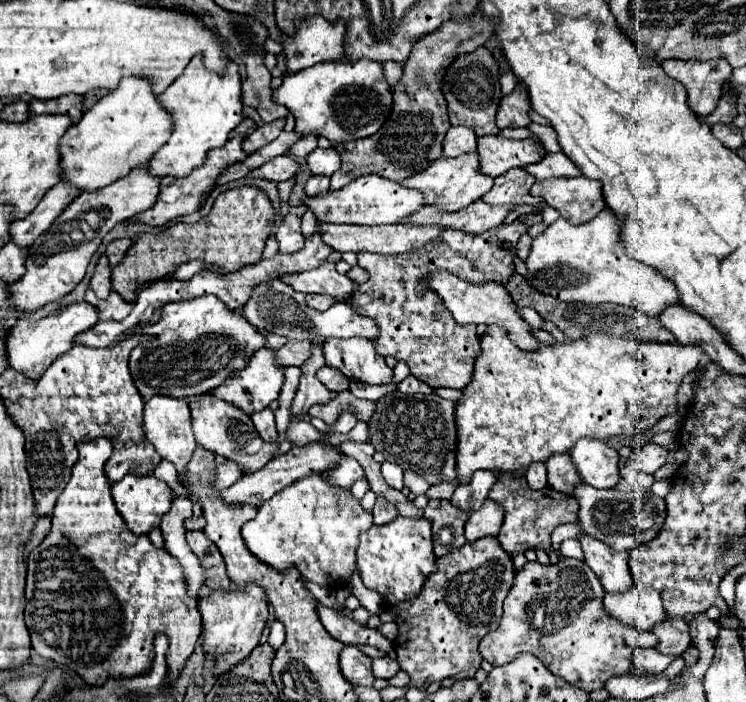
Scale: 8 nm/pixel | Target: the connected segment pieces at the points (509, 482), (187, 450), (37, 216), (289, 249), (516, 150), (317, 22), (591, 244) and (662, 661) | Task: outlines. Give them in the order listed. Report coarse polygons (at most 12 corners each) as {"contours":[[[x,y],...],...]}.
{"contours":[[[501,473],[489,497],[505,507],[497,539],[509,555],[539,545],[577,521],[575,497],[533,491]],[[187,399],[145,403],[145,435],[185,471],[197,443]],[[69,181],[51,187],[25,219],[11,239],[31,245],[67,209],[81,189]],[[287,213],[277,229],[281,253],[303,247],[301,217]],[[537,135],[521,141],[479,139],[483,173],[499,177],[513,167],[541,161]],[[297,23],[283,53],[291,73],[343,57],[345,25]],[[605,207],[533,239],[529,285],[567,303],[655,315],[671,281],[627,255]],[[635,649],[633,665],[651,675],[663,673],[675,657]]]}

